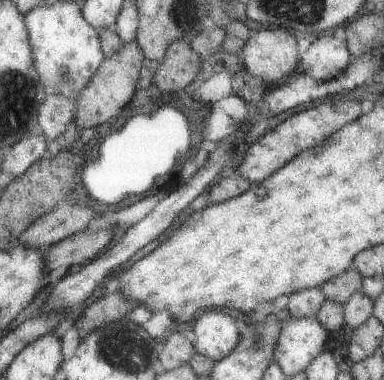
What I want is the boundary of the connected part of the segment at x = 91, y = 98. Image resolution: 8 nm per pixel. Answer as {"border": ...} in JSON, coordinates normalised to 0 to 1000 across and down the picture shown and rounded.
{"border":[[[349,105],[318,113],[318,124],[294,147],[271,153],[232,216],[201,245],[193,311],[148,363],[120,374],[117,408],[135,413],[159,389],[174,389],[201,363],[206,337],[221,339],[294,318],[352,242],[370,158],[367,129]]]}

